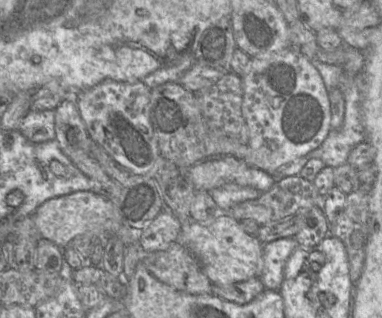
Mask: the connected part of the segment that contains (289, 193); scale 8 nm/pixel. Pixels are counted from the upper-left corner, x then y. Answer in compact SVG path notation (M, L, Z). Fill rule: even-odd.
M299 175L286 176L276 178L273 186L262 192L258 198L236 204L228 214L237 221L252 219L261 226L291 217L299 210L320 205L321 202L322 196L318 193L313 182Z

